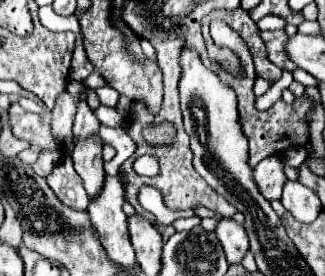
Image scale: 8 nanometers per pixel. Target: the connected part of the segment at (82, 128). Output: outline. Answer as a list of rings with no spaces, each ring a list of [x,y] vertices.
[[[79,101],[75,121],[73,121],[73,133],[83,137],[89,133],[97,133],[97,129],[99,129],[99,119],[95,117],[95,113],[89,109],[85,101]]]

